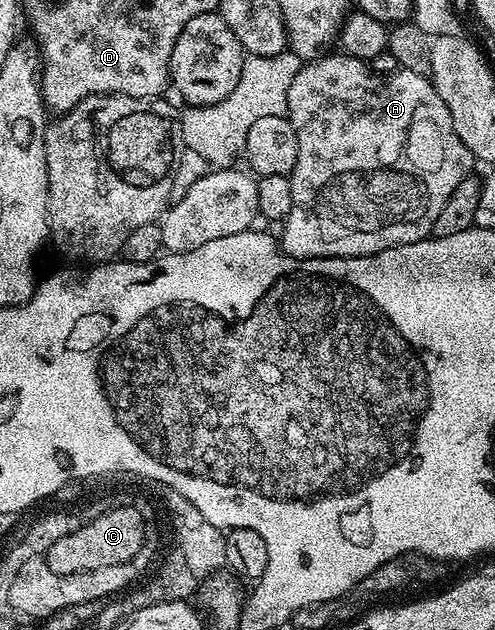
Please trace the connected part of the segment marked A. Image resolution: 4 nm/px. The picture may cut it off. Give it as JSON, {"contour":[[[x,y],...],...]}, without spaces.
{"contour":[[[322,54],[317,60],[301,63],[298,74],[294,74],[294,82],[290,82],[287,118],[294,126],[294,134],[298,134],[298,162],[294,162],[294,170],[290,177],[294,206],[290,206],[290,214],[283,221],[285,236],[282,239],[282,250],[287,256],[297,258],[369,256],[399,244],[413,244],[419,240],[429,239],[432,236],[434,222],[438,222],[442,206],[446,206],[446,198],[454,194],[458,182],[470,175],[473,171],[472,164],[474,165],[472,152],[454,130],[454,122],[450,118],[450,110],[446,110],[446,102],[438,98],[438,90],[428,76],[403,70],[376,71],[371,63],[353,56],[328,55],[332,54]]]}

